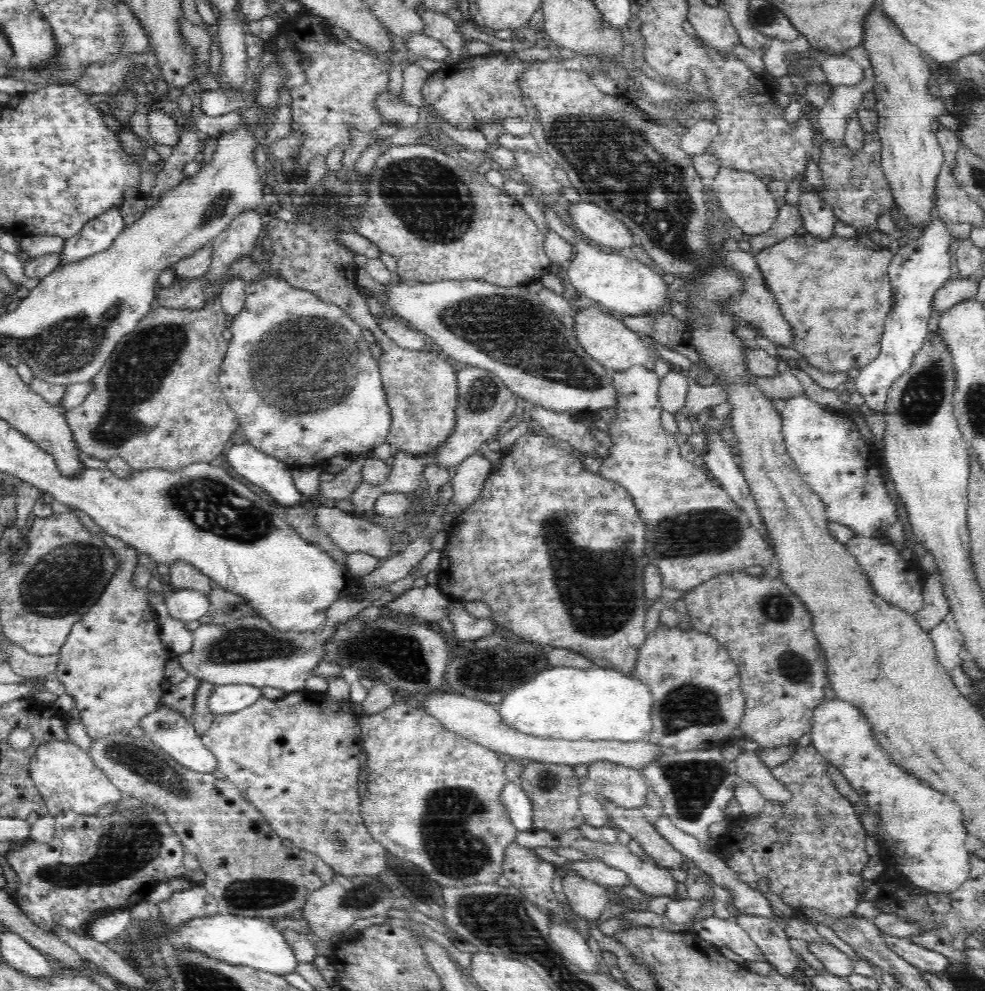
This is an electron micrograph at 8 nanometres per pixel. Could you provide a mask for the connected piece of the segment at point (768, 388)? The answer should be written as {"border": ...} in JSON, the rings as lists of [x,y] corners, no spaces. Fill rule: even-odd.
{"border":[[[791,371],[773,377],[756,377],[755,380],[758,391],[768,399],[788,400],[804,395],[804,387],[800,379]]]}

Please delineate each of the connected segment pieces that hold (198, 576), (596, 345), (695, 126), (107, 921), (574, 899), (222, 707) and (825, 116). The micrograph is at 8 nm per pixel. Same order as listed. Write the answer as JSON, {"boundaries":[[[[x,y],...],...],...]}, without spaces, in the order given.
{"boundaries":[[[[178,561],[172,565],[166,565],[164,570],[170,575],[172,586],[177,589],[194,589],[202,595],[209,596],[214,584],[213,580],[190,563]]],[[[594,305],[577,308],[574,311],[575,326],[574,332],[582,348],[598,362],[602,363],[608,370],[622,372],[636,364],[645,366],[648,370],[654,369],[657,358],[657,351],[651,347],[648,340],[630,330],[622,321],[609,312],[604,313]]],[[[696,118],[680,131],[680,147],[686,154],[695,155],[705,152],[705,148],[718,134],[718,126],[713,120]]],[[[130,909],[128,910],[114,910],[108,912],[104,916],[94,917],[90,921],[89,932],[86,937],[100,943],[112,943],[118,939],[129,927],[130,923]]],[[[570,875],[562,878],[560,889],[566,895],[568,899],[568,905],[570,905],[573,913],[579,918],[583,917],[587,920],[595,921],[598,919],[600,914],[604,912],[609,903],[612,903],[608,888],[598,885],[597,883],[591,882],[583,878],[581,875]]],[[[251,684],[216,685],[210,693],[208,706],[214,715],[232,714],[248,708],[260,697],[260,687]]],[[[870,65],[863,69],[863,79],[854,86],[832,85],[832,96],[828,98],[826,106],[814,113],[815,126],[824,138],[830,139],[830,142],[844,140],[848,118],[862,108],[863,94],[873,92],[874,71],[870,69]]]]}

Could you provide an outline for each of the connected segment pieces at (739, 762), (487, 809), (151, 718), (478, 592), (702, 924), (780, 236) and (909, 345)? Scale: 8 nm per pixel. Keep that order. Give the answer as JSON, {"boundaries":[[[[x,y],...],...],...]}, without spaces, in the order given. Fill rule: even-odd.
{"boundaries":[[[[742,751],[733,761],[737,775],[748,782],[767,801],[786,802],[792,798],[792,793],[779,780],[774,778],[771,769],[758,758],[758,753]]],[[[398,697],[390,708],[376,714],[360,714],[360,726],[362,729],[362,742],[364,751],[368,754],[368,768],[372,776],[368,776],[368,794],[361,798],[359,813],[360,820],[366,825],[372,838],[379,842],[391,856],[401,858],[400,860],[410,862],[413,865],[423,868],[424,874],[427,874],[437,885],[441,887],[466,887],[475,886],[476,883],[497,883],[500,876],[503,875],[503,860],[506,847],[515,842],[517,830],[510,822],[508,810],[505,810],[504,800],[501,798],[501,792],[507,783],[505,777],[505,766],[507,763],[500,760],[499,753],[480,746],[459,734],[445,729],[442,723],[428,714],[423,708],[414,707],[405,702],[404,697]]],[[[160,704],[156,711],[147,714],[139,722],[144,730],[144,736],[169,754],[176,763],[198,772],[212,773],[217,768],[217,758],[204,746],[201,735],[195,732],[190,721],[178,711]]],[[[522,436],[512,446],[512,452],[504,458],[504,464],[500,470],[492,470],[483,483],[482,496],[472,508],[462,516],[458,528],[452,532],[450,542],[441,552],[439,568],[433,576],[433,581],[439,589],[453,602],[474,602],[480,600],[491,608],[491,618],[496,624],[509,630],[510,634],[517,639],[525,639],[530,642],[540,643],[551,648],[558,646],[567,648],[585,656],[593,662],[596,667],[614,668],[616,671],[625,672],[626,675],[633,675],[637,666],[637,658],[646,633],[644,633],[644,621],[646,620],[647,607],[644,602],[645,585],[643,574],[649,565],[646,558],[644,534],[646,524],[642,523],[641,515],[637,507],[633,505],[633,498],[629,491],[626,492],[620,484],[608,478],[602,478],[597,472],[584,472],[582,462],[574,458],[572,454],[564,452],[556,446],[556,440],[550,436]]],[[[715,915],[695,922],[695,934],[716,948],[730,948],[746,962],[765,960],[761,950],[742,930],[735,918],[720,919]]],[[[784,205],[779,209],[779,215],[770,230],[764,234],[751,235],[745,237],[750,243],[749,252],[752,255],[758,254],[760,250],[768,246],[774,246],[775,243],[782,242],[783,239],[796,234],[796,230],[803,225],[800,206]]],[[[930,220],[930,224],[924,228],[924,234],[918,240],[913,240],[912,244],[908,244],[908,246],[904,244],[904,248],[899,246],[900,252],[896,252],[892,257],[889,266],[889,279],[893,287],[893,307],[885,320],[879,354],[860,369],[859,375],[855,378],[855,391],[862,395],[866,406],[878,416],[885,414],[888,390],[910,368],[914,354],[918,354],[918,350],[922,348],[922,342],[926,340],[927,324],[933,311],[934,295],[948,282],[948,278],[952,278],[952,274],[950,274],[952,272],[950,270],[952,260],[948,254],[950,240],[952,238],[950,238],[950,232],[946,230],[946,224],[942,220],[934,220],[934,222]]]]}

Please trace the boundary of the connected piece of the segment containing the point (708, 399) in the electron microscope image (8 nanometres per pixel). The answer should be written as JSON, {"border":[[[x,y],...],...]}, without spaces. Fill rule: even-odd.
{"border":[[[690,384],[687,393],[686,406],[682,408],[680,414],[675,414],[674,418],[678,423],[678,433],[692,436],[696,429],[692,429],[691,417],[697,416],[701,411],[729,402],[729,392],[722,384],[712,384],[712,386],[698,386]]]}

